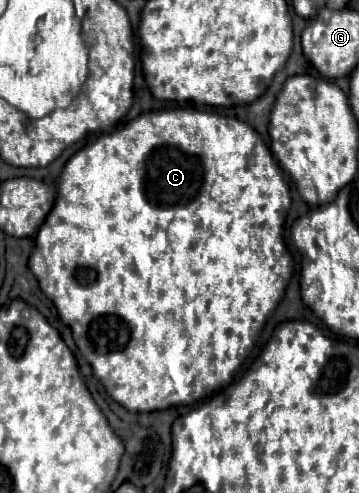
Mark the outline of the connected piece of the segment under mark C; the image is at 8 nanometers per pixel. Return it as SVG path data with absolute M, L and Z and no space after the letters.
M196 109L150 111L140 115L136 121L132 119L119 126L112 133L96 136L84 149L80 149L62 169L55 202L54 209L35 236L28 267L36 275L42 293L54 301L60 319L72 329L74 343L90 363L94 375L106 387L106 393L128 411L148 413L170 409L174 405L192 405L204 401L212 391L226 387L252 351L258 331L282 299L292 275L292 257L282 239L284 217L290 209L290 191L284 183L282 170L260 135L237 118L214 112Z

